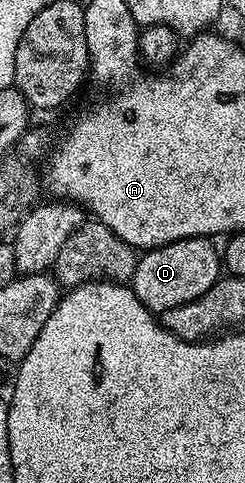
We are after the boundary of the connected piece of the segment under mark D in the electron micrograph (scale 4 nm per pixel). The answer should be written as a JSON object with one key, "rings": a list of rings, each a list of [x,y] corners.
{"rings":[[[186,238],[142,251],[129,281],[137,300],[149,311],[162,312],[177,308],[177,304],[189,304],[189,300],[197,300],[197,296],[205,296],[221,277],[221,254],[211,242],[214,241],[207,238]]]}

